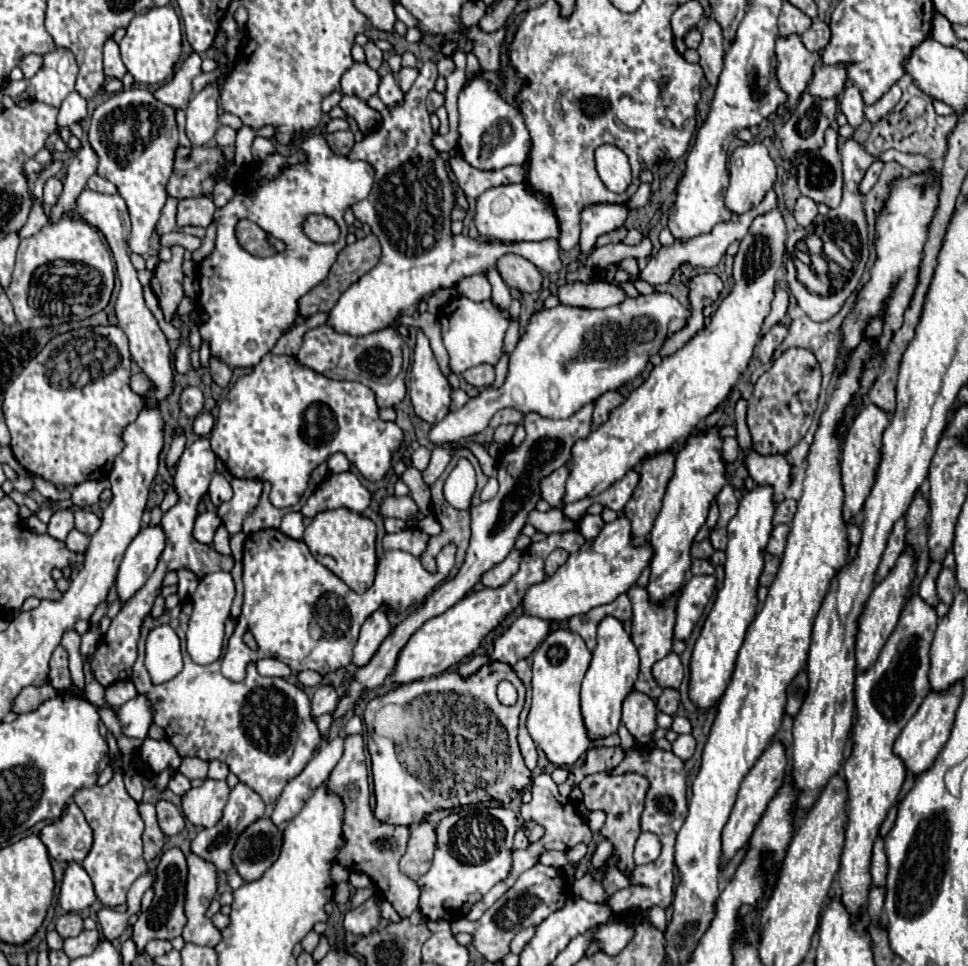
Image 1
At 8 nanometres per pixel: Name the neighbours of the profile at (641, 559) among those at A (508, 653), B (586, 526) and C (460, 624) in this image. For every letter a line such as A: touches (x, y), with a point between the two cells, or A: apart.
A: touches (539, 618)
B: touches (597, 534)
C: touches (528, 588)

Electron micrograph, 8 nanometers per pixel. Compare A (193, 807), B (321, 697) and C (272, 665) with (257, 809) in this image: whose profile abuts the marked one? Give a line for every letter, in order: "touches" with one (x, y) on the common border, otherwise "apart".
A: touches (221, 814)
B: apart
C: apart

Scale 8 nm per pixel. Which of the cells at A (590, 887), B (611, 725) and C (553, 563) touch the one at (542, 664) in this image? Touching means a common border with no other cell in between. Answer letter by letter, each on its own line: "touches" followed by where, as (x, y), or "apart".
A: apart
B: touches (580, 707)
C: apart

